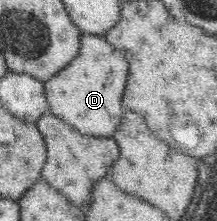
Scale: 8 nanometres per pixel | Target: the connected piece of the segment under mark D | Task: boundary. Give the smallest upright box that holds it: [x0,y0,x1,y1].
[43,31,127,138]

